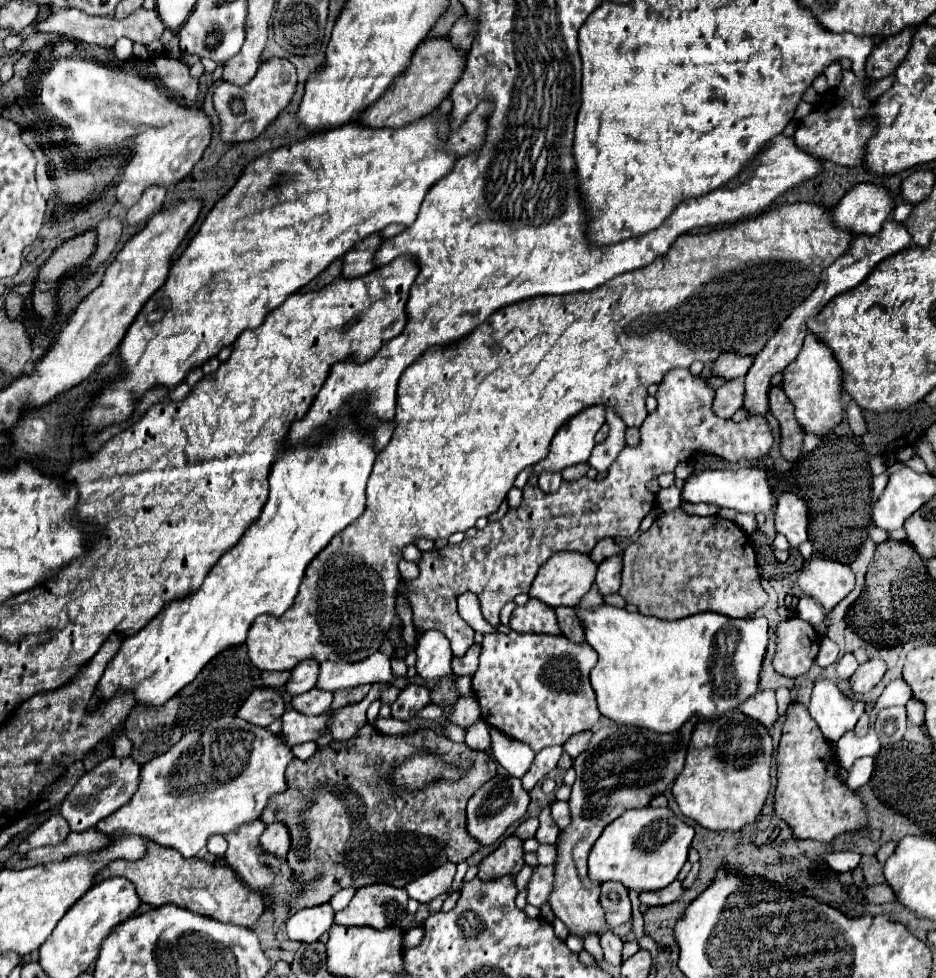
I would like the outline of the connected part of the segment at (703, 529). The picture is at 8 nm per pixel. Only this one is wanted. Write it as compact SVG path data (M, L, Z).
M680 508L664 512L648 532L640 534L638 540L624 550L622 558L624 570L618 592L626 604L638 606L638 612L646 616L678 620L690 614L712 610L730 618L748 618L754 610L762 608L768 598L760 586L756 554L748 542L748 536L734 522L724 520L722 516L688 516Z

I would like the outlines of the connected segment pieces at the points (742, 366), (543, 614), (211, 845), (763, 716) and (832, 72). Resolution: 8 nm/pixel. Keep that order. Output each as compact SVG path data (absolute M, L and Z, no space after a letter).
M722 354L718 360L712 364L712 374L724 380L734 380L740 376L746 376L746 372L752 366L750 356L734 356L734 354Z
M532 598L524 606L514 608L510 616L510 628L524 634L560 634L554 608Z
M210 836L206 848L208 848L210 854L224 856L224 852L226 852L226 840L224 840L224 836Z
M758 690L754 696L750 696L750 700L744 700L738 706L738 710L742 710L746 716L758 720L766 728L772 728L774 722L778 720L774 690Z
M836 62L836 64L830 64L830 66L826 68L824 76L826 76L826 80L828 80L828 86L830 86L830 88L836 88L836 86L840 84L840 80L842 80L842 68L840 68L840 64L838 64L838 62Z

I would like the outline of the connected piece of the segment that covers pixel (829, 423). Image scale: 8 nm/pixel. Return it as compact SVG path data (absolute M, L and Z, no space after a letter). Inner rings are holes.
M808 332L800 356L782 370L782 390L786 392L788 400L794 404L796 420L804 430L804 434L814 434L824 438L832 434L832 430L844 420L842 378L844 378L842 368L834 358L832 350L820 338L816 338L816 334Z

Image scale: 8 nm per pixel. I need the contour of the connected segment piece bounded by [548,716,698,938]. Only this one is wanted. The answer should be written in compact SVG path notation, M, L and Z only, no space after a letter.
M698 716L694 720L688 720L678 732L670 732L670 734L658 734L658 732L650 732L646 728L634 728L630 724L610 724L610 726L602 726L600 730L596 730L586 746L584 752L580 752L574 760L574 770L576 770L576 782L572 786L572 796L568 800L570 806L570 816L572 822L568 824L568 828L564 832L560 832L558 840L556 840L556 872L554 872L554 888L550 894L550 906L552 912L570 928L570 932L578 934L578 936L586 936L588 932L600 934L602 930L608 928L606 920L604 920L604 910L600 906L600 884L590 880L588 876L588 852L594 846L594 842L598 840L598 836L602 834L602 830L614 822L622 812L630 810L630 808L644 808L650 804L652 796L658 796L666 790L666 786L670 786L676 776L682 772L684 768L684 758L686 758L686 750L688 750L688 742L690 742L690 734L694 730L698 722Z

